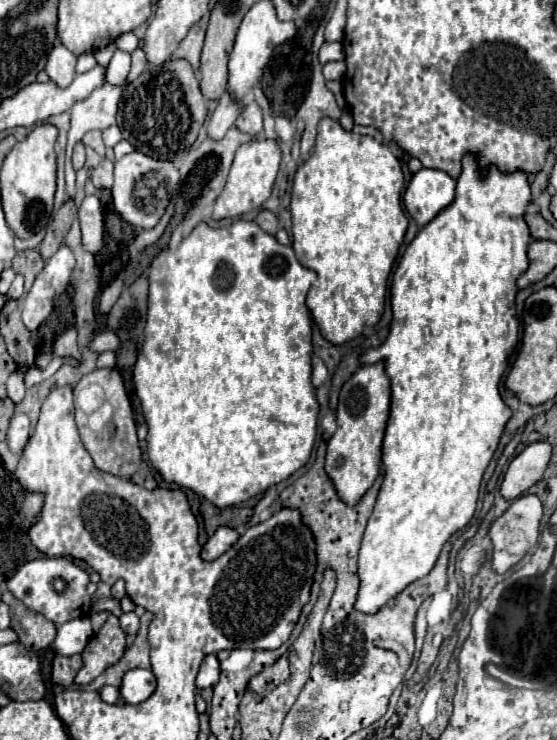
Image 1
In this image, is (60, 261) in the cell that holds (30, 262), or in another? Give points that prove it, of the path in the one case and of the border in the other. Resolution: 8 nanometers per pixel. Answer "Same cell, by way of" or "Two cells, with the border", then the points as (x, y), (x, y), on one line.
Two cells, with the border (26, 291), (32, 288), (34, 279), (38, 276), (38, 273), (40, 273), (40, 271), (42, 271), (42, 269), (45, 267), (45, 262)

